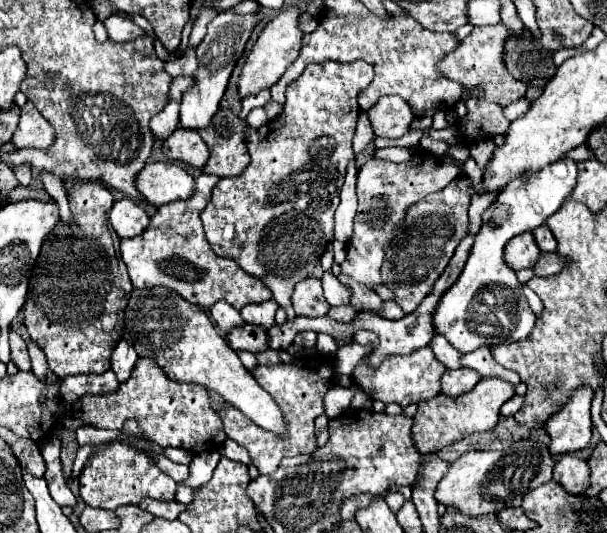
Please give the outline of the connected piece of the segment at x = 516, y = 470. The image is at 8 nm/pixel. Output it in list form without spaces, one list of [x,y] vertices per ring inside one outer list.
[[[518,441],[508,451],[468,451],[450,465],[436,487],[436,501],[454,507],[468,517],[498,513],[506,507],[520,507],[522,497],[552,479],[554,457],[546,445]]]

